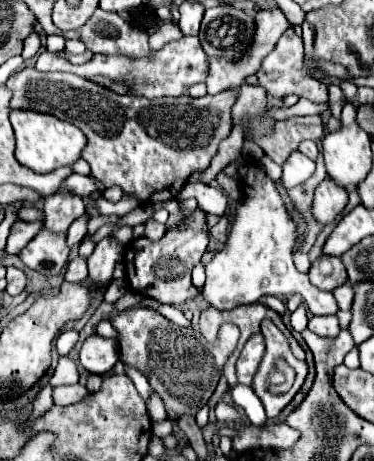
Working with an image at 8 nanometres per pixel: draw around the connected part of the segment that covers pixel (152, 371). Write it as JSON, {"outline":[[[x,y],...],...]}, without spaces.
{"outline":[[[134,307],[114,315],[114,329],[122,337],[122,361],[138,367],[146,375],[150,387],[162,397],[170,419],[196,415],[208,403],[222,375],[222,367],[240,337],[234,323],[224,323],[218,331],[218,339],[208,343],[200,331],[178,327],[150,307]]]}

